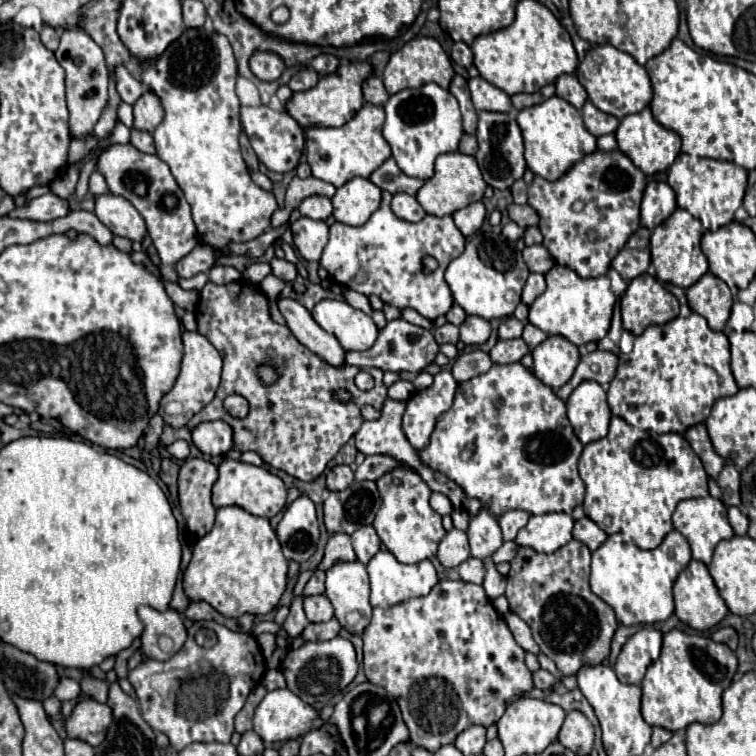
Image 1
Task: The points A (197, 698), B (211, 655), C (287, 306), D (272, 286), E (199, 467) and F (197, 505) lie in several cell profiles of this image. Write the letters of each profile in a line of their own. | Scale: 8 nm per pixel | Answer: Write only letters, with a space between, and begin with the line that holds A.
A B
C
D
E F

